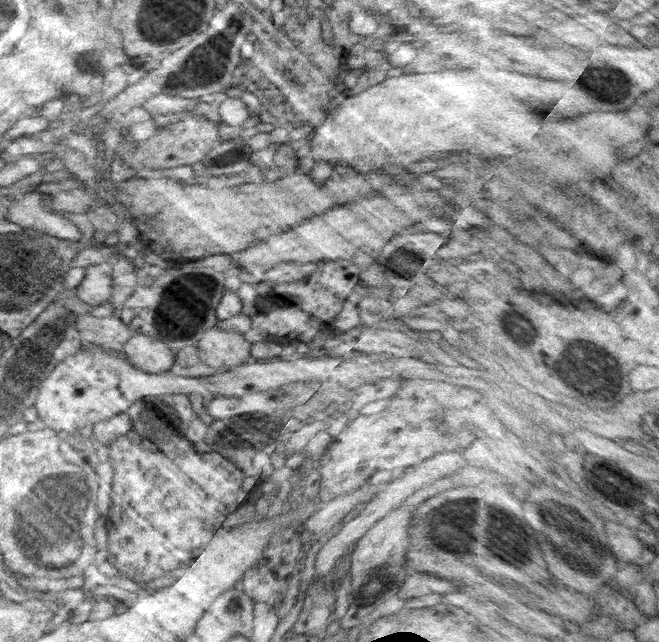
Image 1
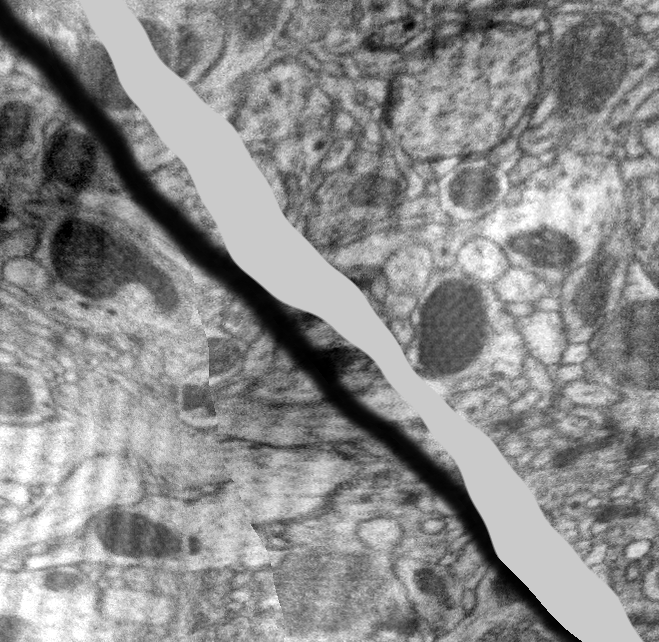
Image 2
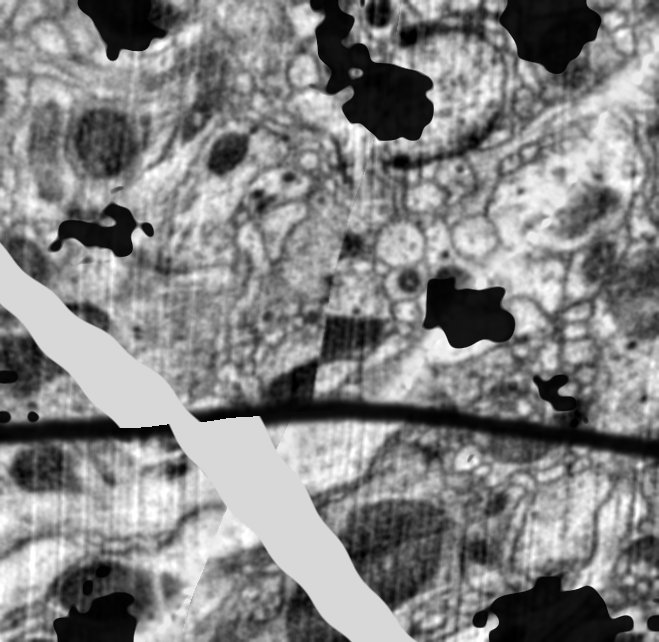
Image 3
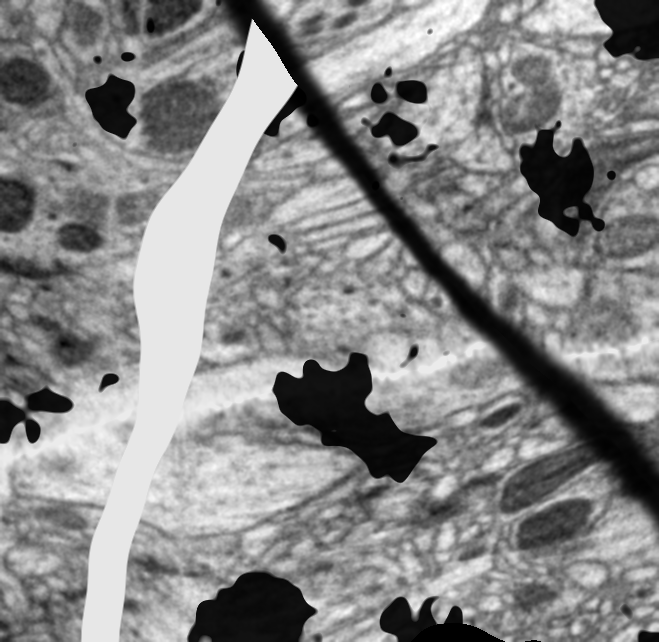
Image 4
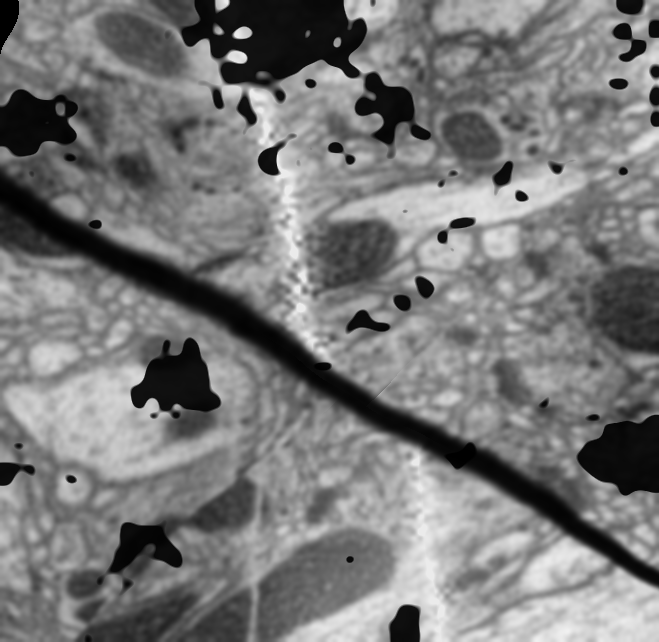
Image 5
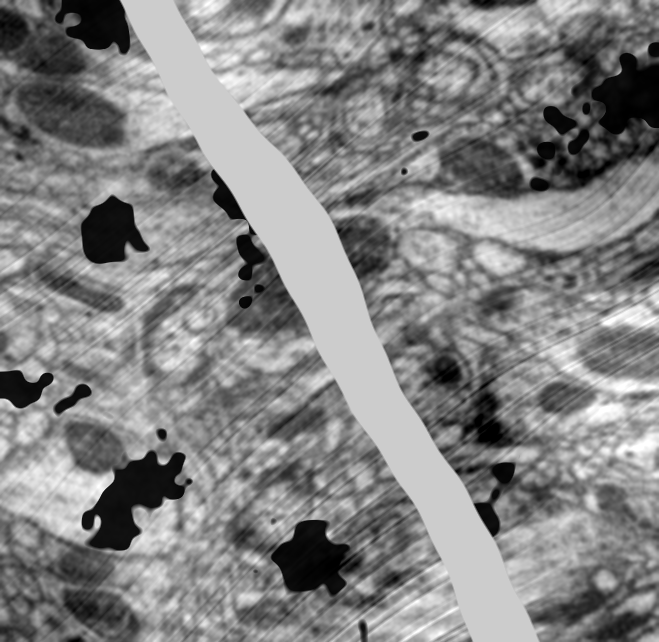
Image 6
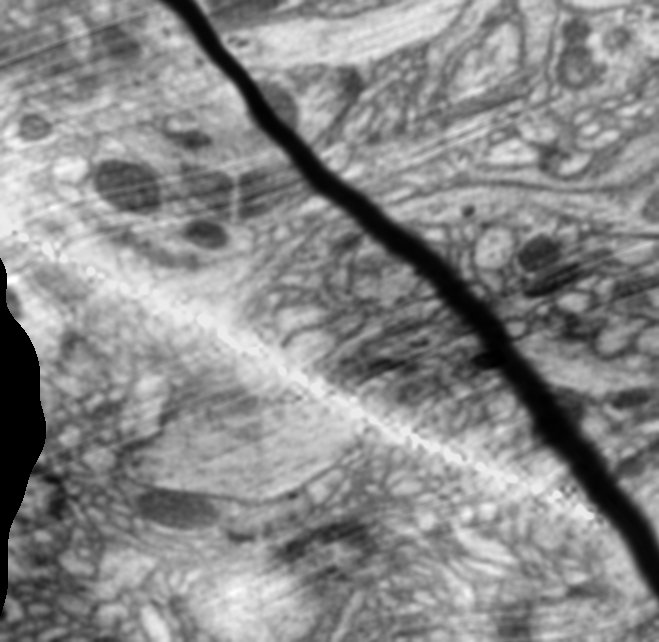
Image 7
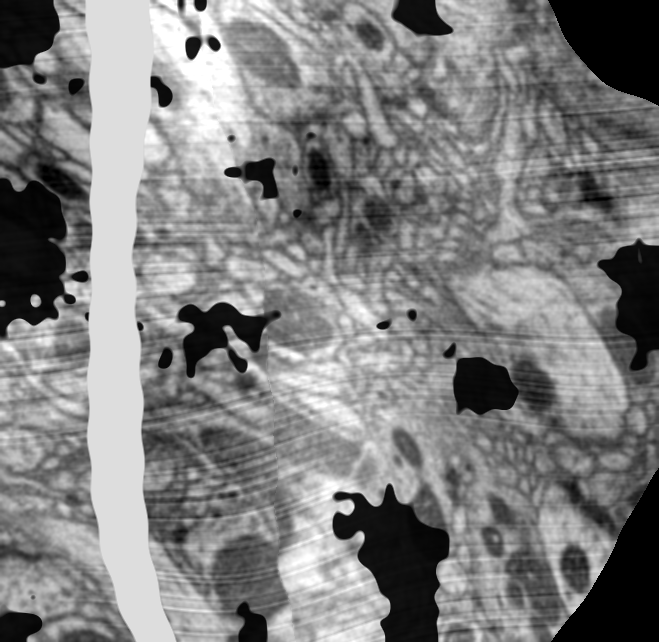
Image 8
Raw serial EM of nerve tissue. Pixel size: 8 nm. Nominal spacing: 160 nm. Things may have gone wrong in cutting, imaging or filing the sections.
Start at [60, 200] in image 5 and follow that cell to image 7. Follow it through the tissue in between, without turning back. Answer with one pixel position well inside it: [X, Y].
[68, 169]

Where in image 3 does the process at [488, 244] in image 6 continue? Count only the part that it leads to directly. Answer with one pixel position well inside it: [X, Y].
[476, 236]

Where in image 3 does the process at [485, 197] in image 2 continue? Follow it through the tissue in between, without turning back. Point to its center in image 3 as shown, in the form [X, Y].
[457, 175]

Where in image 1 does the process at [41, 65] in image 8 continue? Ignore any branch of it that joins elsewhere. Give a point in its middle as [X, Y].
[25, 210]

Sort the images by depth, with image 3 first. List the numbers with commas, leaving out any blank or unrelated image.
3, 2, 1, 4, 7, 8, 6, 5

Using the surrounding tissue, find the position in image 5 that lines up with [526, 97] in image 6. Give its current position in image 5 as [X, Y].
[520, 80]

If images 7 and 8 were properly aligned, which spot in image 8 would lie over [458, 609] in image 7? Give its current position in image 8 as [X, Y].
[524, 56]

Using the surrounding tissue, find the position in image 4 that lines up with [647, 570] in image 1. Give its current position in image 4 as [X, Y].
[10, 1]

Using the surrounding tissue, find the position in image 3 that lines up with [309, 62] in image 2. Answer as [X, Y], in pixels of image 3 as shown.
[269, 113]

